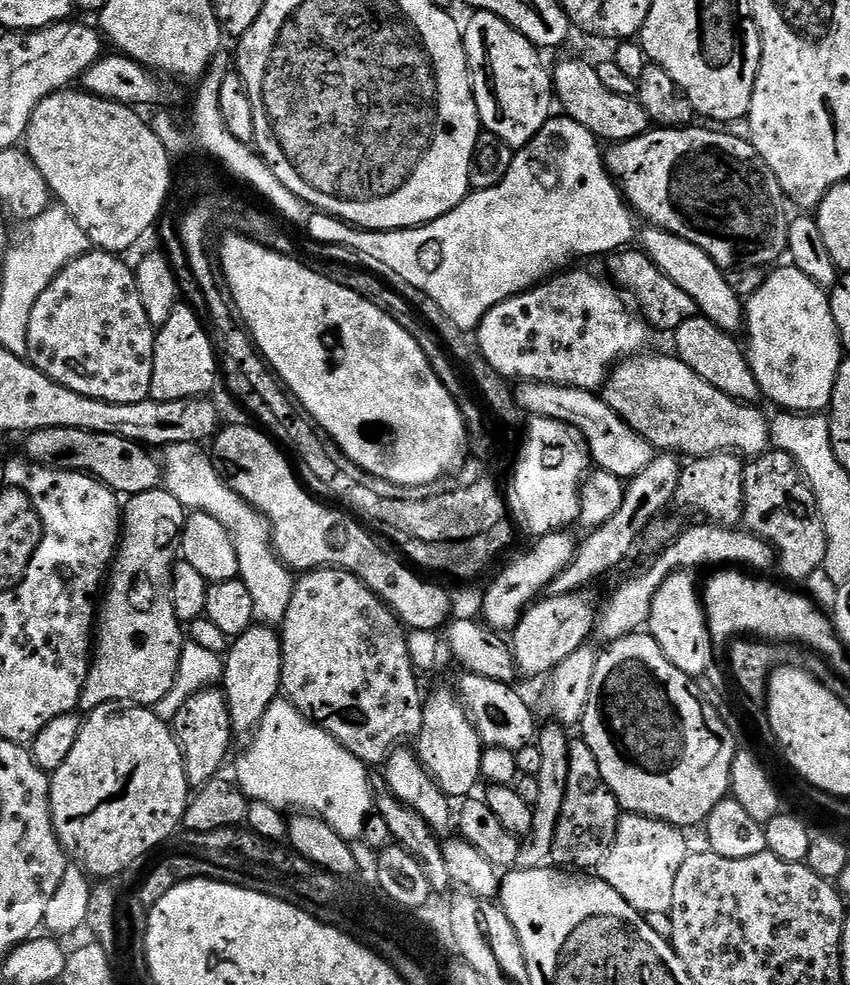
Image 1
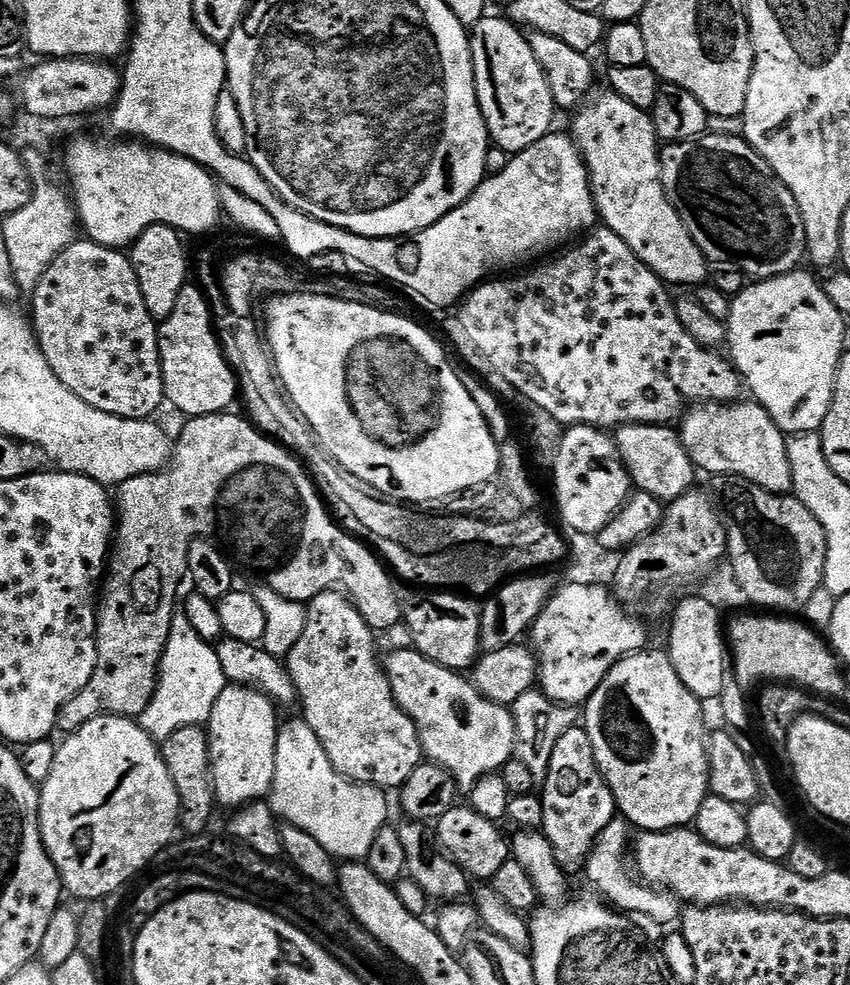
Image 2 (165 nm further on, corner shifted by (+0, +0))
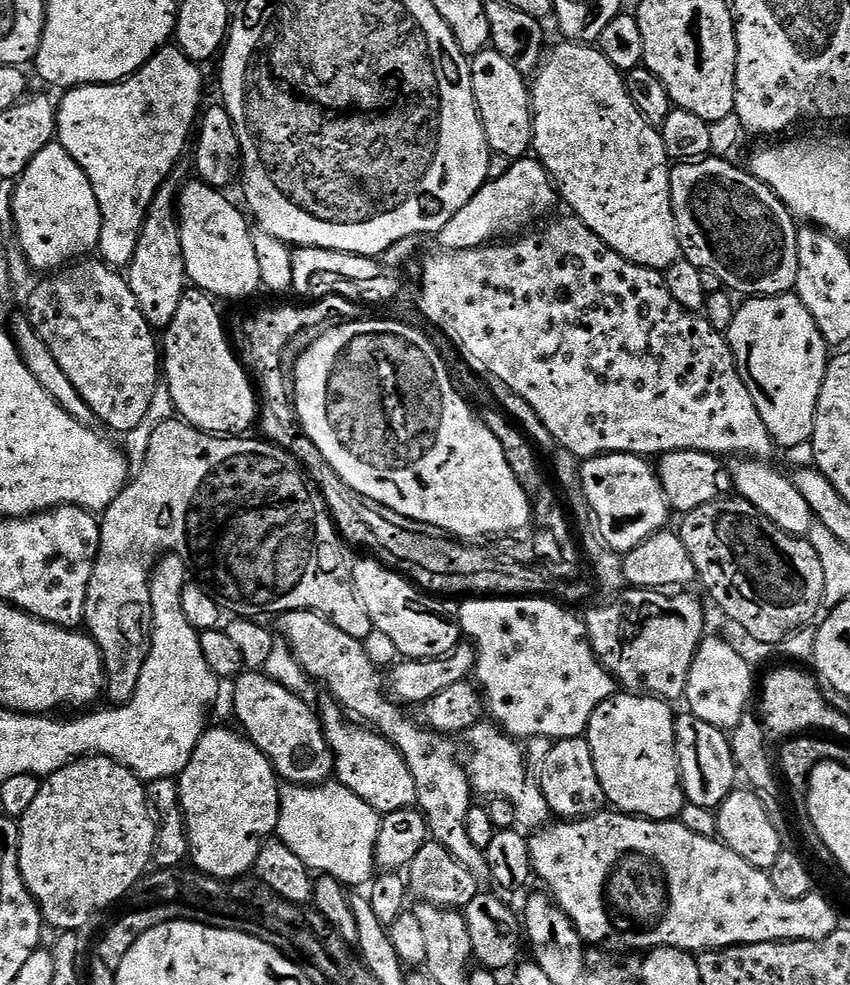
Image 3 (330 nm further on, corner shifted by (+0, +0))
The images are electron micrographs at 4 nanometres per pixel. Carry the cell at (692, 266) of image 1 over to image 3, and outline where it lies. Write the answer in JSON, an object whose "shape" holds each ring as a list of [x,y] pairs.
{"shape":[[[560,42],[556,49],[547,53],[542,67],[535,73],[536,81],[533,79],[530,84],[532,93],[532,152],[535,159],[544,165],[548,175],[552,177],[559,199],[564,200],[573,208],[575,219],[581,220],[602,242],[606,242],[618,254],[622,254],[632,264],[641,264],[647,268],[666,270],[675,260],[681,259],[680,239],[676,233],[676,219],[672,209],[670,198],[670,161],[666,154],[666,146],[662,142],[659,131],[638,114],[638,106],[630,98],[630,94],[624,85],[624,76],[616,69],[600,52],[599,47],[591,44],[577,44],[575,42]]]}

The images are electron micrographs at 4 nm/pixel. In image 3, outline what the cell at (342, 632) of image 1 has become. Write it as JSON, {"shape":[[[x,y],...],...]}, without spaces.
{"shape":[[[327,703],[321,708],[319,706],[318,715],[335,760],[335,779],[354,790],[354,794],[358,794],[358,798],[362,798],[362,802],[369,804],[375,812],[387,814],[413,807],[416,804],[414,774],[410,774],[410,766],[406,766],[400,751],[371,727],[349,719],[339,704]]]}

